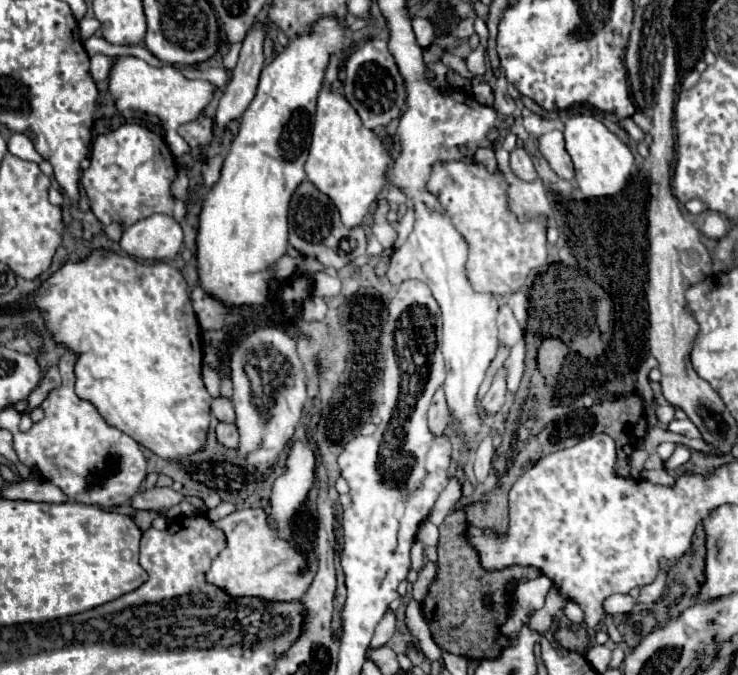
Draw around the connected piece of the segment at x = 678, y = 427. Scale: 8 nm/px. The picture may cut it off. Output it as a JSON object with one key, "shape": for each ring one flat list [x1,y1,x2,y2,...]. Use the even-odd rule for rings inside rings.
{"shape":[[671,420,667,430,689,436,689,438,699,438,699,430,695,430,695,424,691,420]]}

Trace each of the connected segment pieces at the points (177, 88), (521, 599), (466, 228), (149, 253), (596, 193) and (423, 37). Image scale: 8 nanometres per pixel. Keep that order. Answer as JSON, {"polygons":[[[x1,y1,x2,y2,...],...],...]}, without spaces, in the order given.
{"polygons":[[[117,56,113,58,113,66,109,72,109,92,115,100,115,108,123,118,129,118,129,110,139,110,145,114,153,114,159,118,169,150,175,158,180,158,191,151,185,143,175,143,175,132,181,124,195,120,205,106,213,98,213,84,207,80,187,80,177,66,163,66,153,68,147,62,135,58,135,56]],[[541,574,541,576,535,578,535,580,521,582,521,584,517,586,517,590,515,590,513,610,511,610,509,618,507,618,507,622,501,626,501,632,503,632,505,636,509,636,511,640,517,640,519,630,527,624,529,612,543,606,545,594,549,592,551,586,553,586,553,582,551,582,545,574]],[[437,162,431,172,427,188,443,202,443,208,451,214,455,228,467,238,469,260,467,276,475,290,487,290,491,294,513,294,521,290,529,272,547,258,545,222,521,224,507,208,505,180,501,174,489,174,481,164,471,162]],[[153,214,135,222,123,232,121,248,143,260,171,260,179,254,183,230,179,222,167,214]],[[589,114,571,116,565,122,563,136,565,136,565,150,569,152,575,166,577,188,587,198,615,196,625,188,627,178,631,174,631,166,633,166,633,154,615,134,607,130,607,126,601,120]],[[413,18,413,30,417,36,417,42,427,48,433,42,433,34,435,34,435,26,429,18]]]}

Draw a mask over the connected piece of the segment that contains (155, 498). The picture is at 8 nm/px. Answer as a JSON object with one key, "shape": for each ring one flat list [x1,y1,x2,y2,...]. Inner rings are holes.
{"shape":[[151,488,141,490,131,498,131,506,135,510,151,510,151,512,165,512,175,504,181,504,185,496,171,488]]}

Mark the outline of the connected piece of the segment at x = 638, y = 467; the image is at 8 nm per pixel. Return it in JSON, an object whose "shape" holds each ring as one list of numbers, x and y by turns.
{"shape":[[635,450,629,456,629,470,631,470,631,478,639,478,639,472,643,470,643,464,647,460,647,452,645,450]]}

